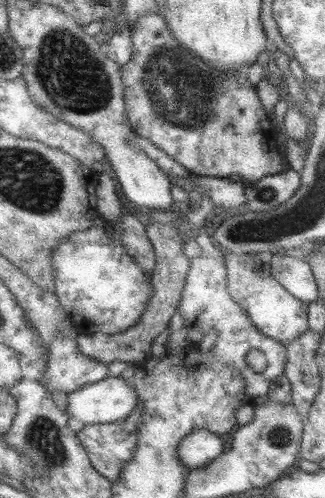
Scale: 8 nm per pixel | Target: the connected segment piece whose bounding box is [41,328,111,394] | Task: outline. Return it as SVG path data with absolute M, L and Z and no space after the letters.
M76 329L59 333L51 343L50 358L46 374L41 381L54 392L71 394L89 384L96 384L109 378L109 366L101 360L93 359L79 349Z

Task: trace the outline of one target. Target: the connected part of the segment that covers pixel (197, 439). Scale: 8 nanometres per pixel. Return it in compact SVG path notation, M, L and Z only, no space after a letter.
M199 428L189 432L179 444L179 457L189 470L205 467L213 460L217 460L225 452L225 440L216 432L207 428Z

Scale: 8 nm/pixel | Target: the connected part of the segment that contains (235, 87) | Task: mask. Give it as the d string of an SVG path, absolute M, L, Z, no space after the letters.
M149 13L131 29L134 54L122 72L135 132L203 177L238 174L246 185L291 169L278 144L276 125L247 79L248 68L223 72L187 52L161 13Z

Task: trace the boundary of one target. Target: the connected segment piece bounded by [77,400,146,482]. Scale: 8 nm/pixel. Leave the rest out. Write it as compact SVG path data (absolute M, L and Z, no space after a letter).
M139 400L137 408L129 418L119 420L119 423L84 425L77 432L77 436L87 449L93 466L98 469L99 473L113 482L122 478L123 469L127 468L127 465L133 461L135 453L139 450L139 431L142 430L143 411L145 410L143 400Z

